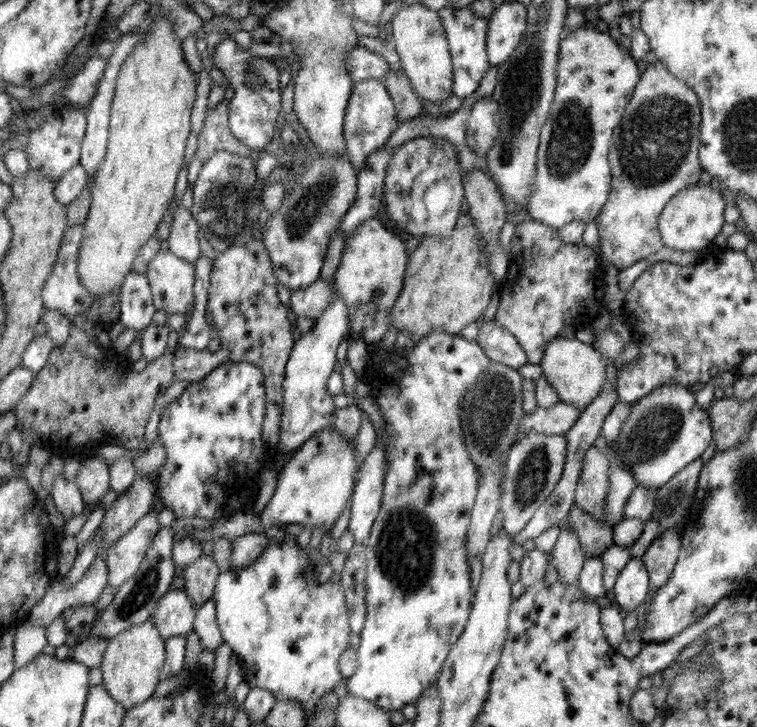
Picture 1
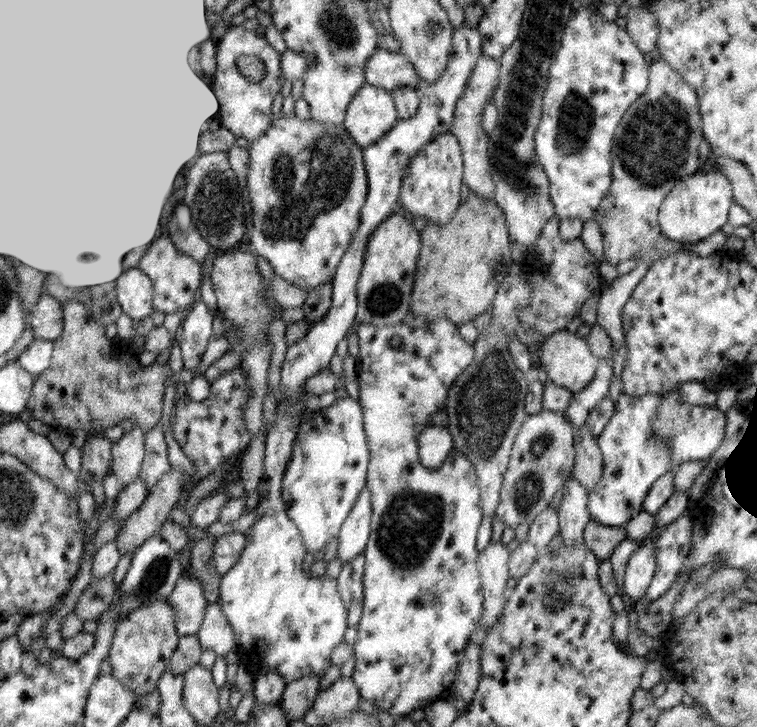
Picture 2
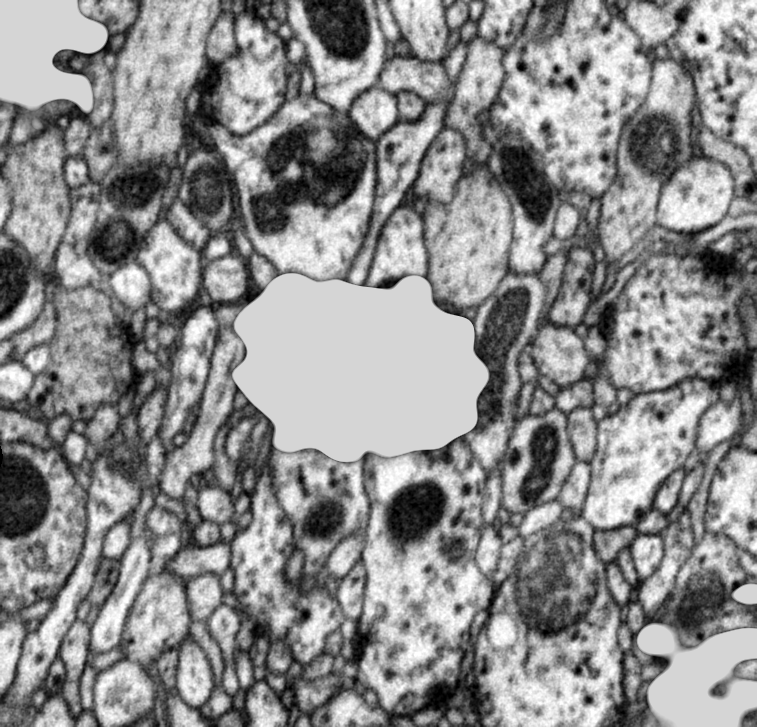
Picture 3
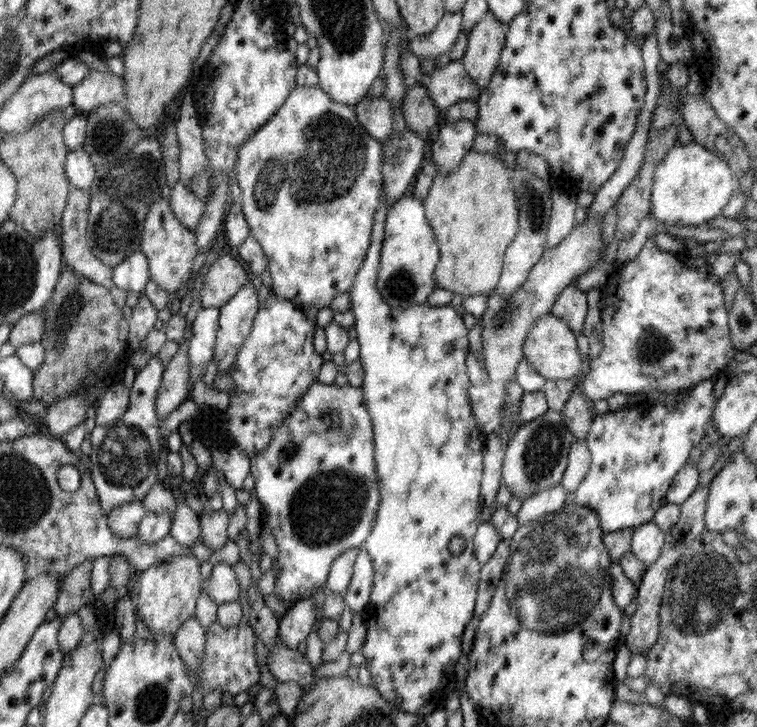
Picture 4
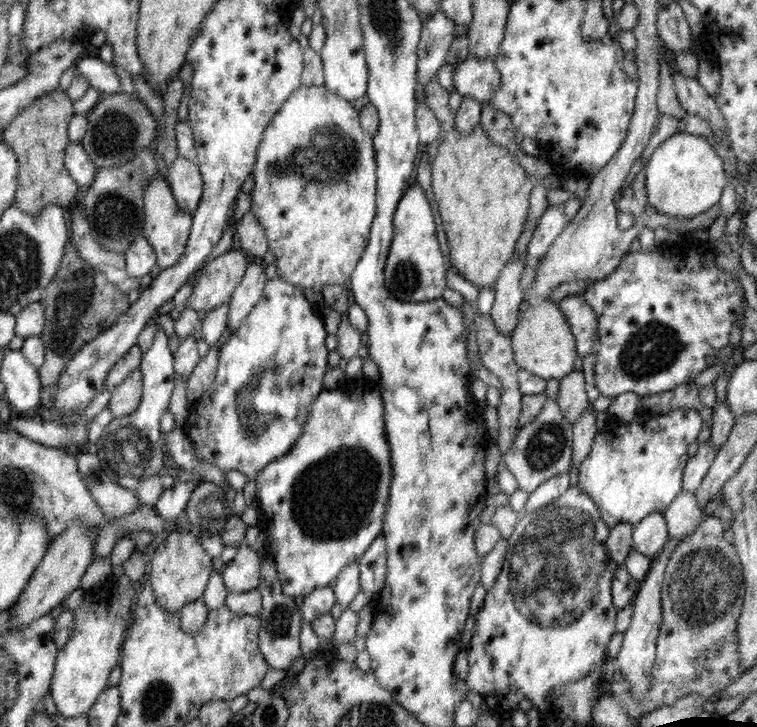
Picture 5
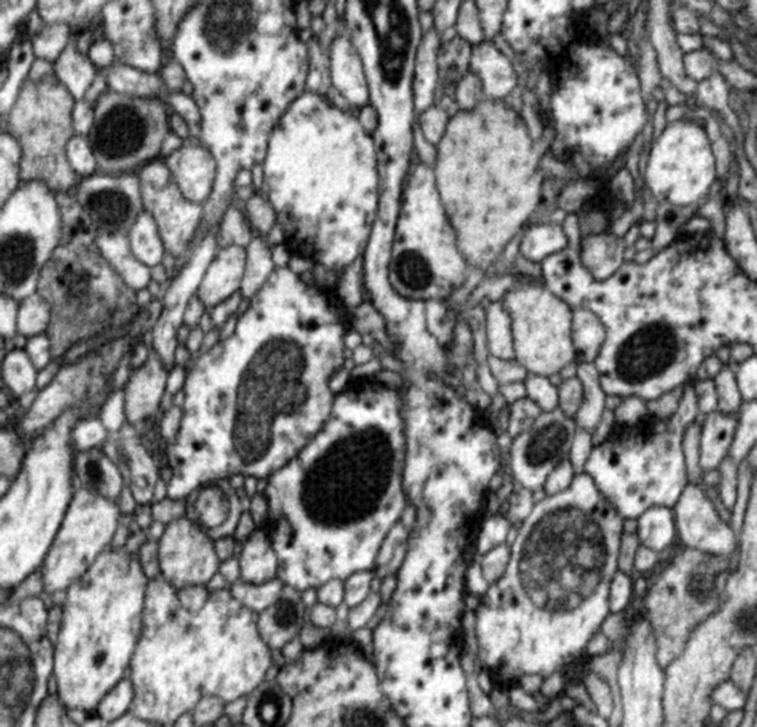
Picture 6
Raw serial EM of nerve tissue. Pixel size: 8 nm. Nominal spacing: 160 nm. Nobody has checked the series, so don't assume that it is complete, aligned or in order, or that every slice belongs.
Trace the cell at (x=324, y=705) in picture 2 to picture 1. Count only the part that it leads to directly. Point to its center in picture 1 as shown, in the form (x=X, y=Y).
(x=354, y=715)

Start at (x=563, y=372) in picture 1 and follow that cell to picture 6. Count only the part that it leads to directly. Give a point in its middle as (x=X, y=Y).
(x=543, y=325)

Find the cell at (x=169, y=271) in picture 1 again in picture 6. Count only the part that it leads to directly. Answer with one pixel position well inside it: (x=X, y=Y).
(x=178, y=218)

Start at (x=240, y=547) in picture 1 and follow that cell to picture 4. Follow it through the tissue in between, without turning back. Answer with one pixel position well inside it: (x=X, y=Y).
(x=12, y=495)

